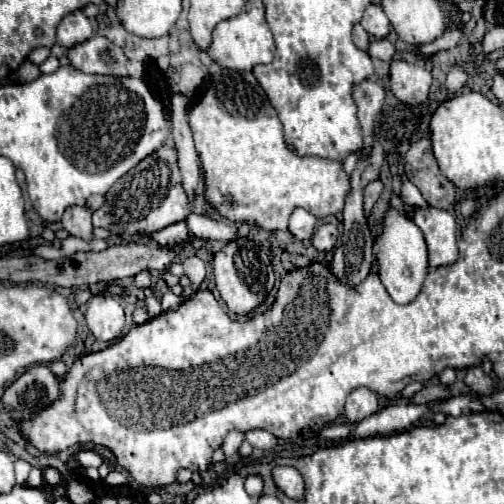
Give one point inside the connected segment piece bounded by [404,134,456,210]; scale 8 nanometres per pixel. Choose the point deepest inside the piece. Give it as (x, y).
(421, 167)

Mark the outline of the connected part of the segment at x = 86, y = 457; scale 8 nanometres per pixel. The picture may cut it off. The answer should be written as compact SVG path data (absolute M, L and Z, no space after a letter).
M84 450L84 452L78 452L78 462L84 466L84 468L90 468L90 466L100 466L100 456L96 454L96 452L92 452L92 450Z

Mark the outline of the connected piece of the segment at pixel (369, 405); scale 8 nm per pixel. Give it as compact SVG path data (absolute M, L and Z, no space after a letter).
M368 388L354 390L346 400L346 418L350 424L356 424L378 412L378 396Z

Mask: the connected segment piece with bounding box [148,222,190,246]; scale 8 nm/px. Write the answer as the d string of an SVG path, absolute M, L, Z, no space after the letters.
M176 222L176 224L170 224L154 234L150 234L148 238L150 240L156 240L158 244L162 246L168 246L168 244L176 244L176 242L182 242L186 236L188 236L188 228L186 228L186 222Z

